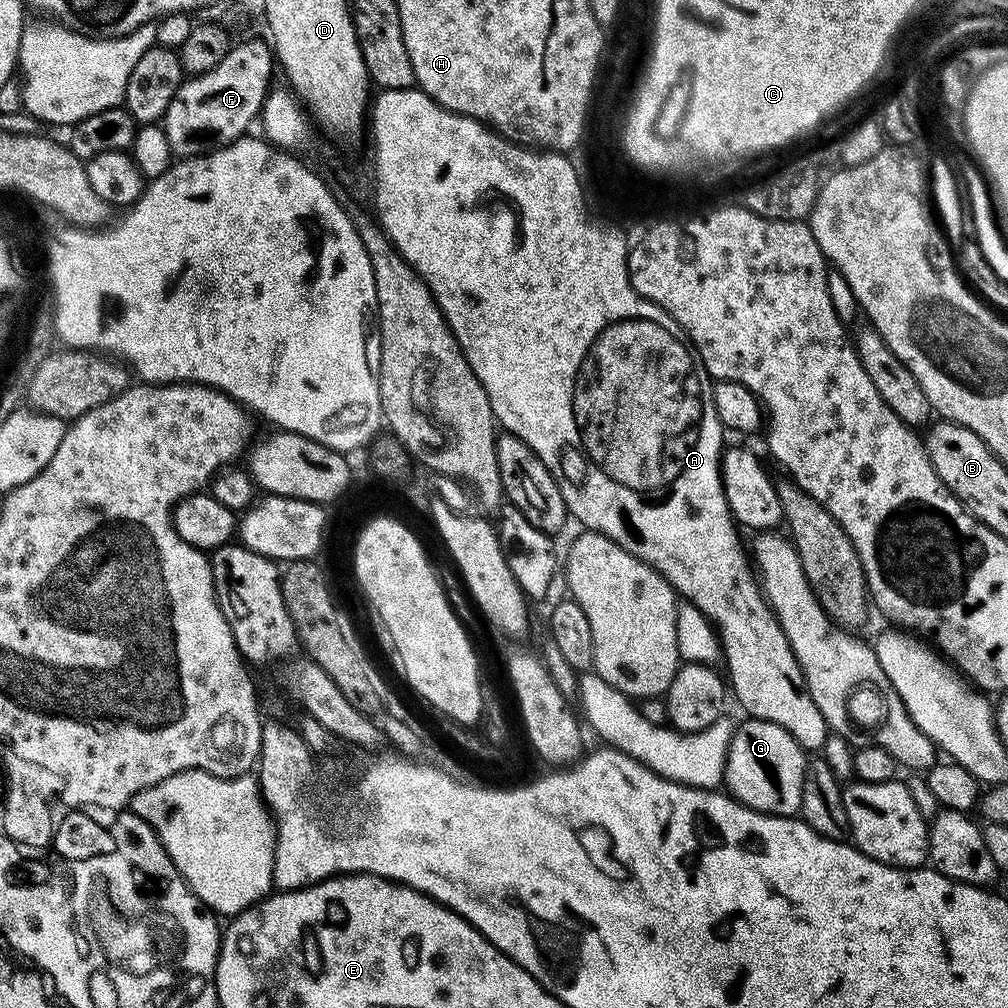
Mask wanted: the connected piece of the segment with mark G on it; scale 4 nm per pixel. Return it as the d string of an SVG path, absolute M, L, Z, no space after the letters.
M753 718L745 721L735 725L728 747L723 783L727 795L755 812L795 817L802 806L805 749L780 725Z

